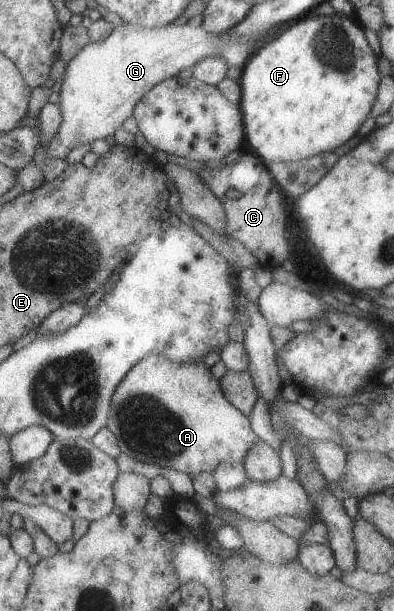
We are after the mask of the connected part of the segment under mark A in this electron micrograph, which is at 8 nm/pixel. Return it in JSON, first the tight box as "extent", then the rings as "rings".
{"extent":[108,353,260,477],"rings":[[[154,353],[143,358],[119,386],[108,428],[127,457],[195,477],[198,473],[213,473],[221,462],[242,463],[247,452],[260,440],[251,431],[248,419],[223,397],[218,380],[201,359],[181,365],[168,360],[164,353]]]}

